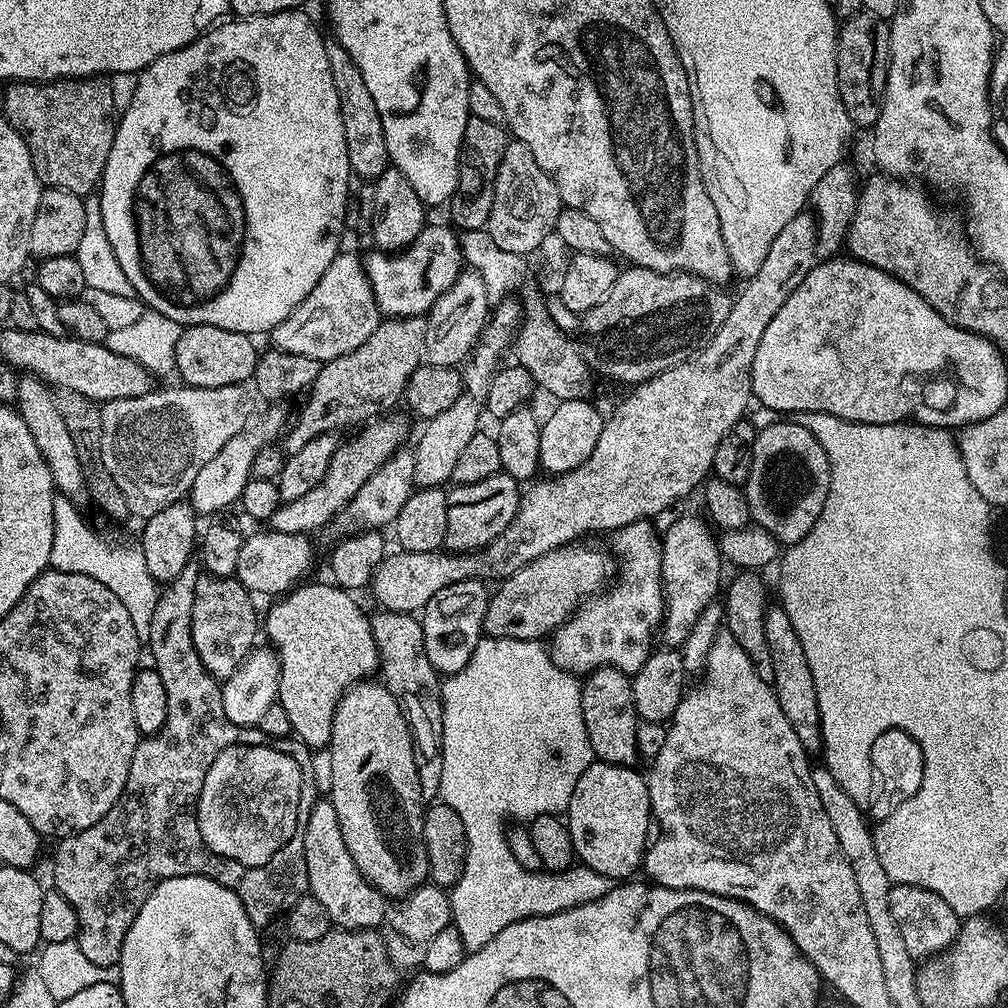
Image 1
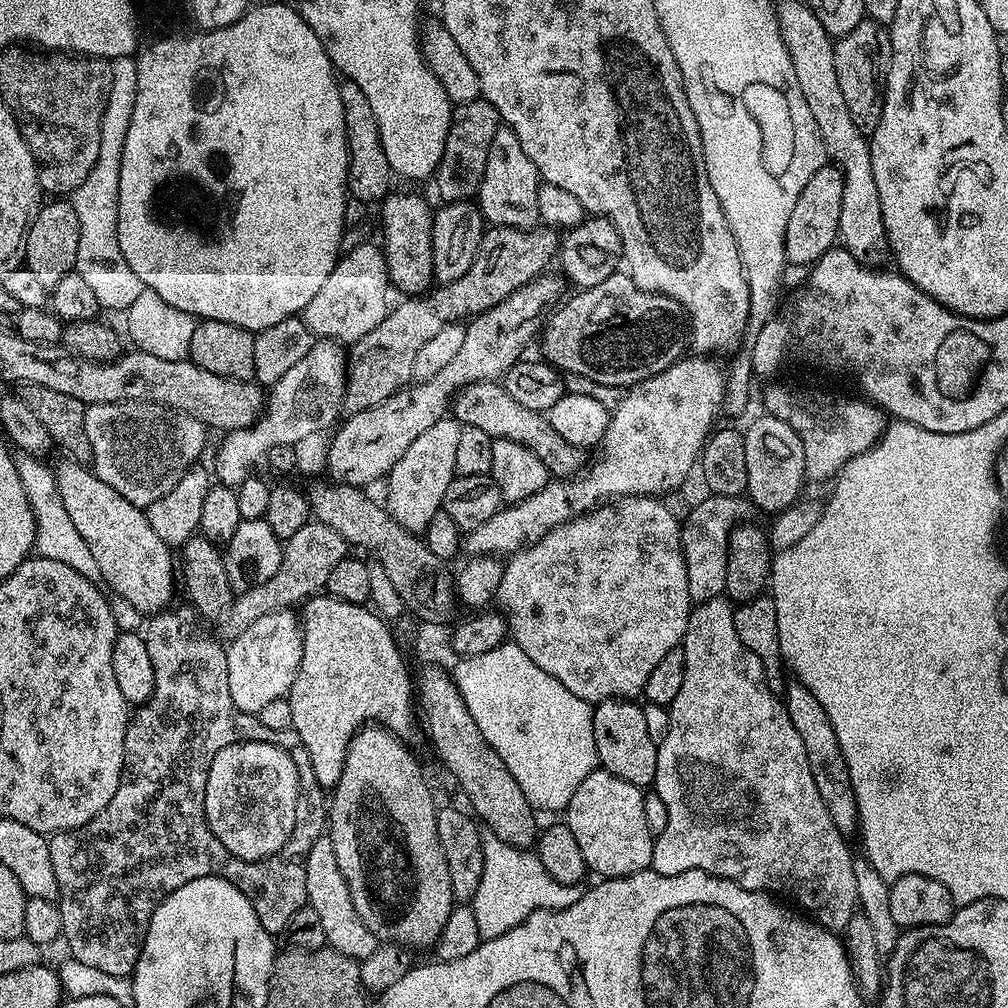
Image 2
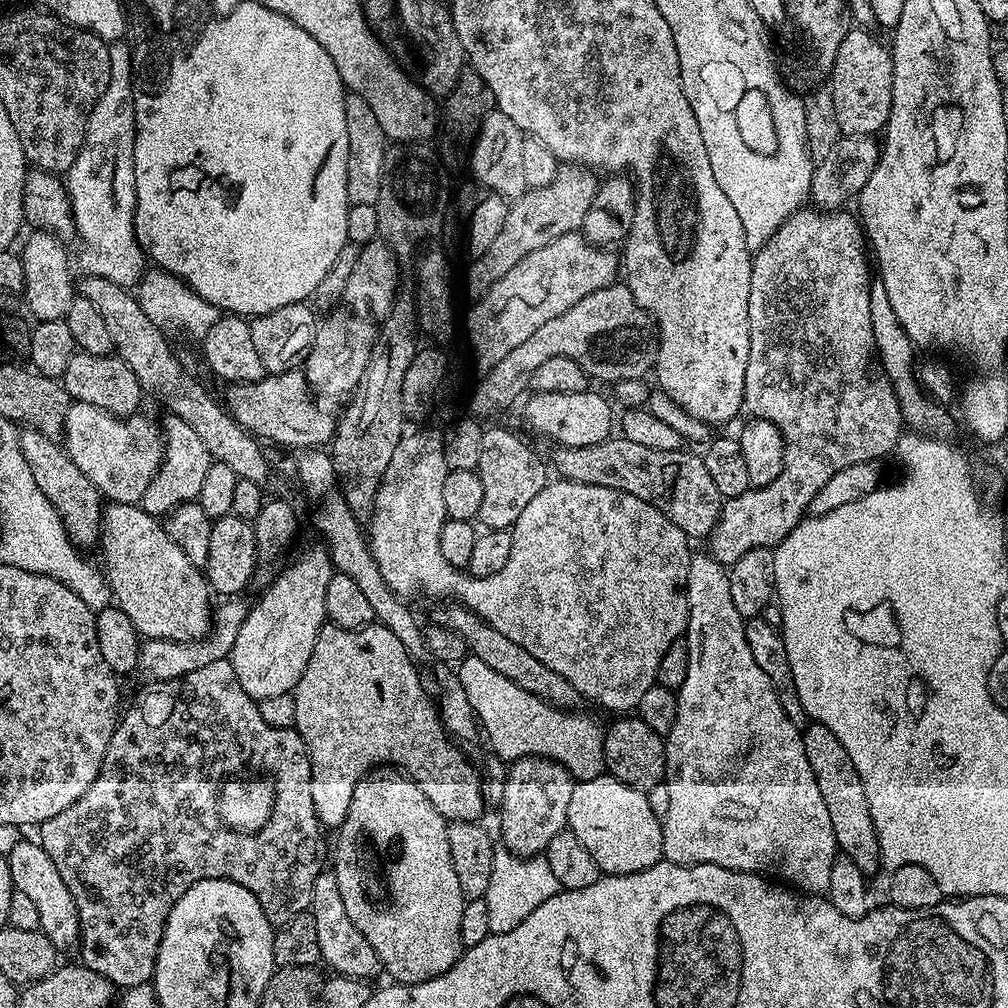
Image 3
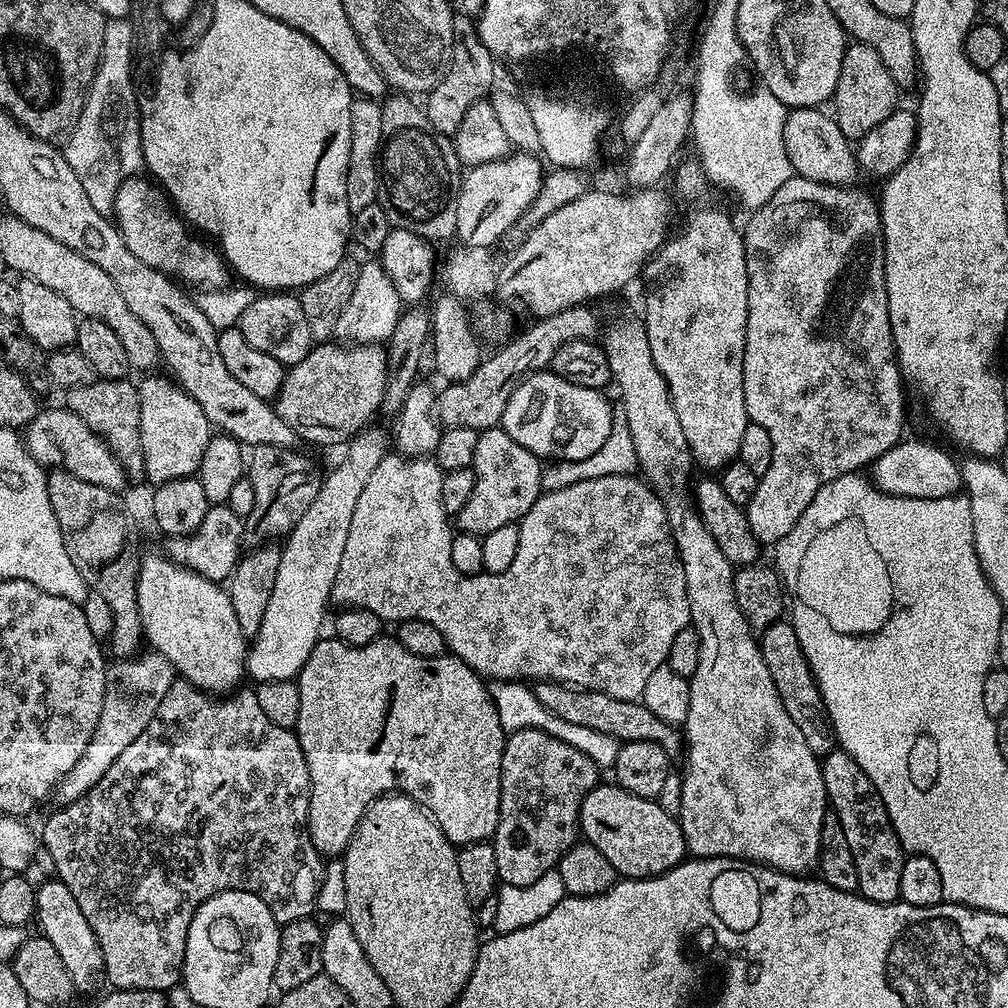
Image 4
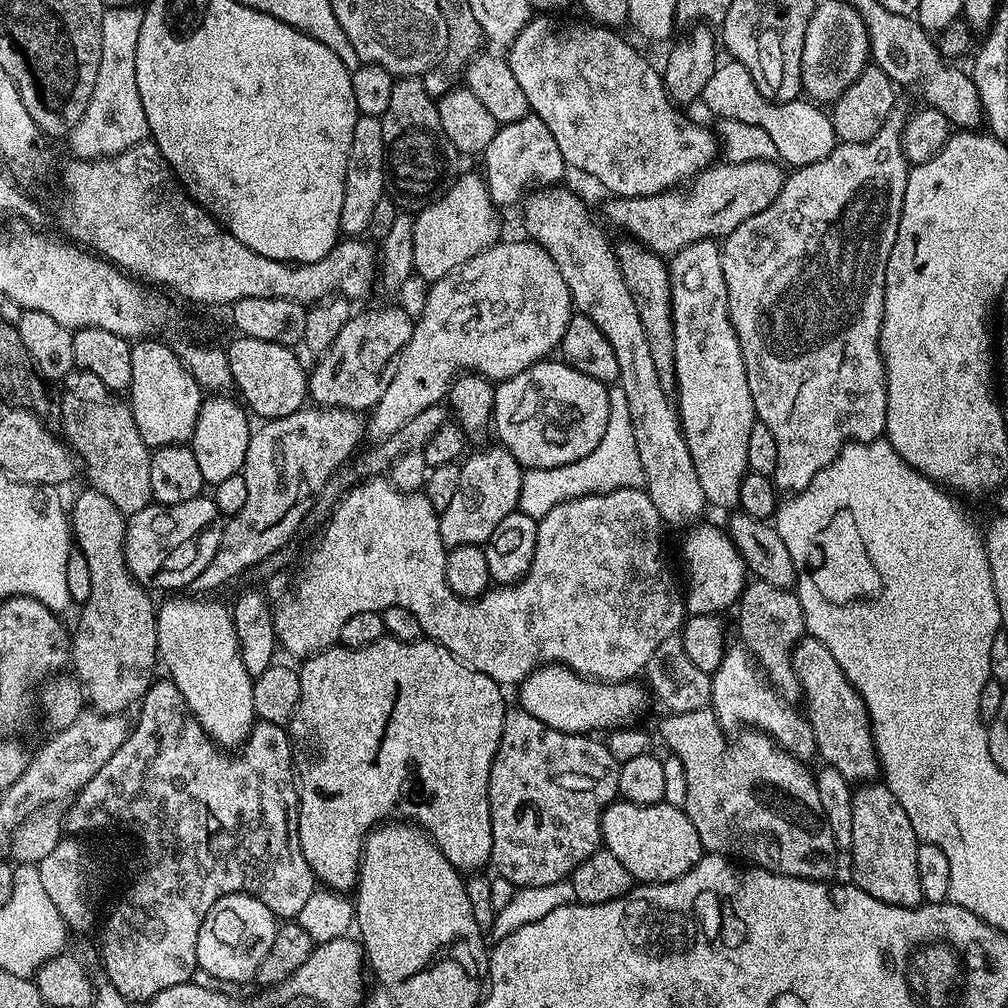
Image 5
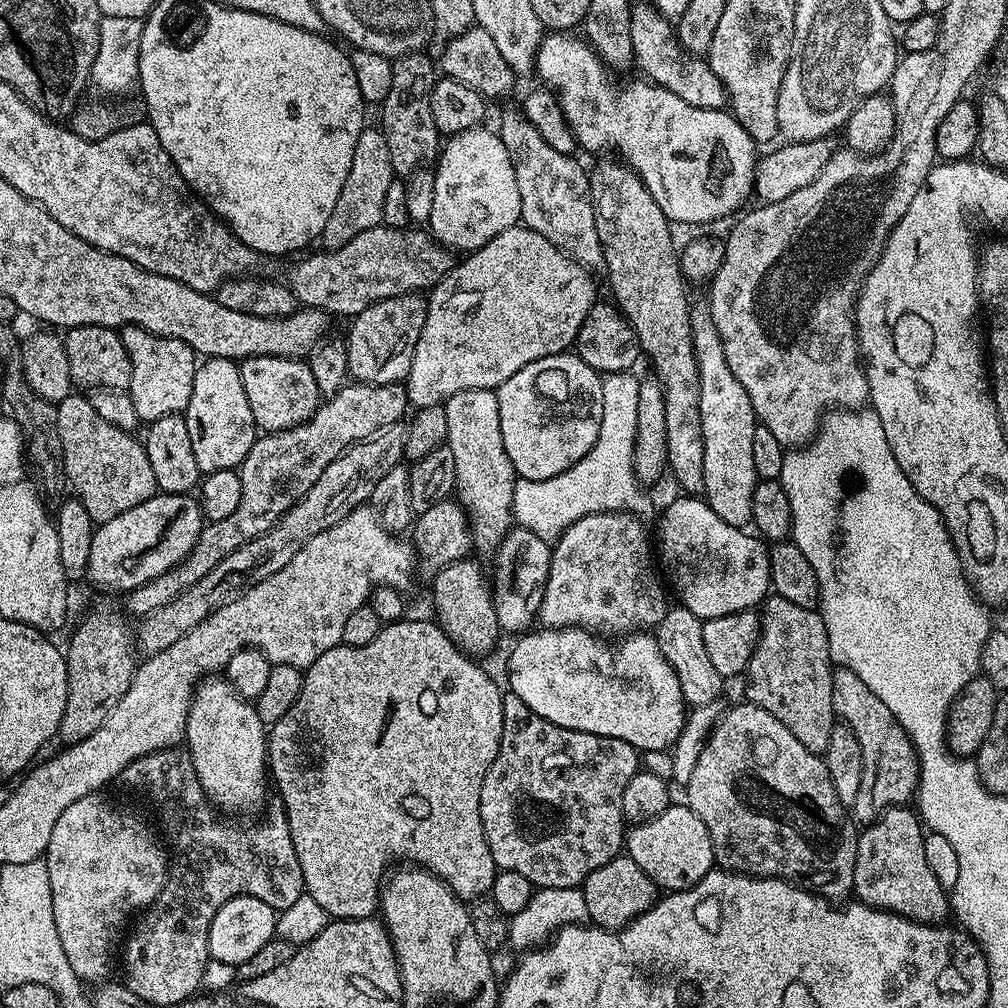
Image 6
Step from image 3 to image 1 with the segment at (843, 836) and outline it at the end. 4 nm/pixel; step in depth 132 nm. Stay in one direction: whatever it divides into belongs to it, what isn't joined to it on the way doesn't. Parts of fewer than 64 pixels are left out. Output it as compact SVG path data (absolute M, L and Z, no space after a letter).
M779 606L769 607L764 615L766 622L766 646L770 650L770 658L774 662L774 687L778 706L782 706L782 714L790 721L794 734L798 734L798 742L810 754L821 751L820 739L820 699L814 690L814 678L810 662L806 662L806 652L802 650L802 642L798 642L798 634L794 634L794 626L790 626L790 618Z

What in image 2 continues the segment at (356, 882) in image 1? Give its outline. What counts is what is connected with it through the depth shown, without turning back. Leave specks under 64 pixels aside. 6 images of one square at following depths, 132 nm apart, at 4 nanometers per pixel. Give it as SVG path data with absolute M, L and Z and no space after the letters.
M327 834L320 836L314 846L310 846L310 854L306 854L306 894L307 907L313 908L322 922L327 947L358 961L374 954L377 938L366 926L366 922L358 918L358 910L354 910L350 886L346 886L346 878L342 878L342 870L338 870L338 858L334 858L334 846Z

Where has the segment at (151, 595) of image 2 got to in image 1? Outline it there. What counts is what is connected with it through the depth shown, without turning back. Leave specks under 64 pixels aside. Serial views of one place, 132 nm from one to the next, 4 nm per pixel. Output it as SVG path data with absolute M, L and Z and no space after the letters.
M27 374L20 376L18 382L18 411L26 422L26 430L34 437L34 446L42 454L46 466L52 475L52 483L59 495L76 498L79 492L85 491L82 466L78 462L78 450L74 446L74 438L70 438L70 429L62 418L58 406L54 406L54 392L43 380Z

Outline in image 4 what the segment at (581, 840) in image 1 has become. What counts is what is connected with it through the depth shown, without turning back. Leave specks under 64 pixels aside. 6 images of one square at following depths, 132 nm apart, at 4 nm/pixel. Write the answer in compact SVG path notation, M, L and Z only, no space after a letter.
M615 782L597 783L596 787L590 790L590 794L586 794L580 807L580 831L583 839L602 850L602 854L606 854L606 862L610 862L610 866L614 866L617 873L624 878L643 880L646 876L660 876L681 863L686 856L679 819L662 810L662 806L656 800L638 798Z

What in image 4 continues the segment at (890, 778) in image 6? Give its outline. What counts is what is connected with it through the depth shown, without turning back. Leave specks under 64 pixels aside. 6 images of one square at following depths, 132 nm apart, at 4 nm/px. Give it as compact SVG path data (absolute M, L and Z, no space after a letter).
M784 618L777 620L775 624L759 633L758 643L762 662L766 662L766 670L770 670L770 678L774 678L774 686L782 698L782 706L786 706L786 714L794 718L794 726L802 730L802 738L806 738L806 746L810 746L810 750L817 754L833 751L833 729L823 715L816 716L816 708L812 705L821 703L820 686L816 683L816 678L802 654L802 646L791 623Z

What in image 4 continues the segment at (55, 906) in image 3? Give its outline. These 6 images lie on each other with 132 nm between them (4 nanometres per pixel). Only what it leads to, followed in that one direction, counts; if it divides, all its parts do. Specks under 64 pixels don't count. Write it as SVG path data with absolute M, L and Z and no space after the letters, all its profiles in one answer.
M51 878L36 889L35 923L40 923L39 931L58 950L66 970L70 974L70 982L77 993L101 991L100 983L105 983L104 959L98 946L98 938L94 938L94 930L90 930L90 922L86 922L86 914L82 914L82 906L78 906L74 894L70 894L67 886L58 878Z

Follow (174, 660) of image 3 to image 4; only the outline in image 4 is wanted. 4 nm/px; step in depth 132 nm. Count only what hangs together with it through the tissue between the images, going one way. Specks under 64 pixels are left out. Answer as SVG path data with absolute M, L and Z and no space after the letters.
M144 650L131 658L122 658L112 663L107 665L108 681L98 726L86 750L82 750L82 758L74 762L74 770L64 775L55 789L55 799L60 799L61 805L72 804L85 796L102 778L102 774L106 774L106 770L110 770L110 766L118 762L118 754L122 754L122 750L126 750L126 746L130 746L130 742L134 742L134 738L138 738L138 734L146 730L162 698L166 698L166 690L170 690L170 686L178 678L172 663L155 650Z

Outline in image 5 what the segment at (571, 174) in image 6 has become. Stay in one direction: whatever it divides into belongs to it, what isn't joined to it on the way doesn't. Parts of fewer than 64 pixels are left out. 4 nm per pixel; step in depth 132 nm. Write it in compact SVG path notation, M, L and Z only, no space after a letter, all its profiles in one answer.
M564 186L537 187L523 201L524 228L528 231L525 233L544 247L550 254L550 258L554 258L572 295L575 311L581 316L590 318L590 322L594 322L598 326L598 330L602 330L602 334L606 334L610 346L614 346L614 354L618 358L618 370L620 371L618 387L626 390L626 406L630 406L634 442L638 446L638 458L642 462L644 471L643 487L654 502L661 521L665 525L691 525L701 519L699 516L703 514L704 508L706 509L706 501L702 494L702 486L698 486L698 474L694 474L694 462L690 458L690 450L684 441L683 432L680 431L677 411L674 409L673 403L671 406L668 402L669 395L662 390L662 386L658 382L658 370L654 370L654 358L650 358L650 342L646 342L646 330L642 330L642 322L638 318L638 306L634 306L634 298L630 294L630 290L626 290L626 282L620 273L620 264L616 261L613 245L611 243L608 245L603 230L592 221L592 216L588 213L587 206L580 201L579 194L562 187Z

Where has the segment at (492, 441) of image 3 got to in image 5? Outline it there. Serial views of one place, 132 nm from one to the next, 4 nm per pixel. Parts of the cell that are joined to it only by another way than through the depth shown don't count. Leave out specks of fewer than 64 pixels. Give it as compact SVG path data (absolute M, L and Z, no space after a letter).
M495 447L469 451L463 457L458 494L454 494L450 506L439 513L440 533L445 549L451 550L463 544L487 544L490 534L498 530L498 522L517 511L525 469L516 461L514 454L510 454L508 448Z

